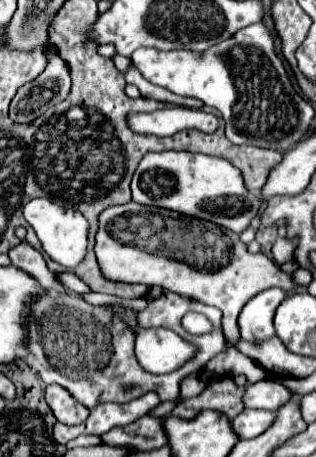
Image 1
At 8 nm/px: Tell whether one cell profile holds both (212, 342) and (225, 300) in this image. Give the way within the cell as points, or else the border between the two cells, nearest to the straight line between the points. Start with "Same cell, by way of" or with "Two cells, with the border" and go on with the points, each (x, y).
Two cells, with the border (163, 292), (178, 293), (180, 296), (209, 304), (222, 311), (221, 325), (225, 346), (219, 354), (216, 354), (208, 362), (204, 373)

